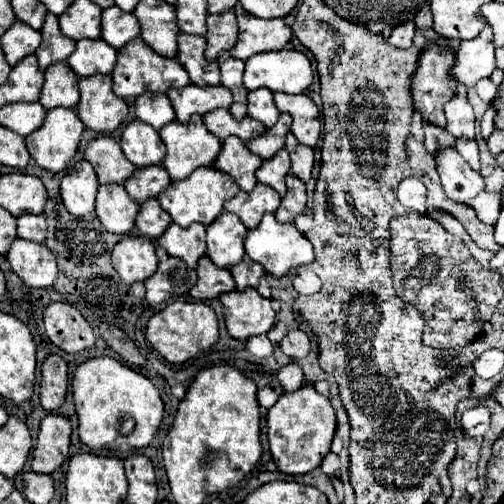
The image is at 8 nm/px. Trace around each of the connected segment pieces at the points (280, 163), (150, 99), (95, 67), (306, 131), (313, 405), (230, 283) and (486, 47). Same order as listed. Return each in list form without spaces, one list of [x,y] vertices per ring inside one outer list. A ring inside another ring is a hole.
[[[280,150],[274,158],[264,160],[262,166],[256,170],[256,178],[262,184],[272,186],[280,196],[286,196],[286,182],[284,178],[290,172],[290,156],[286,150]]]
[[[166,94],[138,96],[136,98],[136,116],[142,122],[150,124],[154,130],[162,130],[166,124],[172,124],[172,120],[176,120],[176,112]]]
[[[102,38],[98,40],[78,40],[76,50],[72,56],[66,60],[68,66],[80,76],[94,76],[94,74],[110,74],[114,70],[118,52],[108,46]]]
[[[276,92],[274,102],[280,112],[288,112],[292,116],[292,134],[296,136],[296,140],[304,146],[314,148],[322,132],[322,122],[320,110],[312,102],[312,98],[308,94]]]
[[[312,384],[302,386],[292,394],[282,394],[268,410],[268,442],[272,460],[284,474],[306,474],[318,468],[330,452],[336,434],[336,412],[328,398],[320,396]]]
[[[202,256],[198,260],[198,282],[190,290],[190,296],[198,300],[208,300],[208,298],[218,298],[224,292],[236,290],[236,282],[232,280],[230,270],[218,268],[208,256]]]
[[[484,26],[484,30],[474,40],[464,40],[458,44],[456,64],[452,74],[464,86],[474,86],[482,78],[490,78],[496,70],[496,46],[492,42],[492,26]]]

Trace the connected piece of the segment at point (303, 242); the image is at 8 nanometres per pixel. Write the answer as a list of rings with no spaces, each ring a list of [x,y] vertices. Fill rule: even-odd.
[[[264,214],[258,228],[248,232],[248,236],[244,240],[244,248],[246,248],[246,254],[252,260],[264,264],[266,272],[270,272],[276,278],[282,278],[290,270],[294,270],[298,266],[304,266],[304,264],[310,264],[314,260],[314,248],[312,248],[310,240],[304,234],[300,234],[294,224],[276,222],[274,214]]]

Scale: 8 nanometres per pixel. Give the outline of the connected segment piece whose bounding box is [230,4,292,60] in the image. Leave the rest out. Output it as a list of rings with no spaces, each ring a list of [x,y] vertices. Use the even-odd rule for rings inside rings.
[[[236,4],[234,12],[238,18],[238,28],[240,28],[240,38],[236,46],[230,50],[234,58],[248,60],[250,56],[260,52],[282,50],[292,38],[292,30],[286,26],[282,18],[272,18],[272,20],[256,18],[244,12],[240,4]]]

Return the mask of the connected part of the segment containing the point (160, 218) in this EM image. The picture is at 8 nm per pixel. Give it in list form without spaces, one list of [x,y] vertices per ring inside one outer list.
[[[152,198],[140,206],[140,212],[136,218],[136,228],[150,240],[158,240],[170,224],[172,224],[172,218],[168,216],[168,212],[162,210],[162,206],[158,204],[156,198]]]

